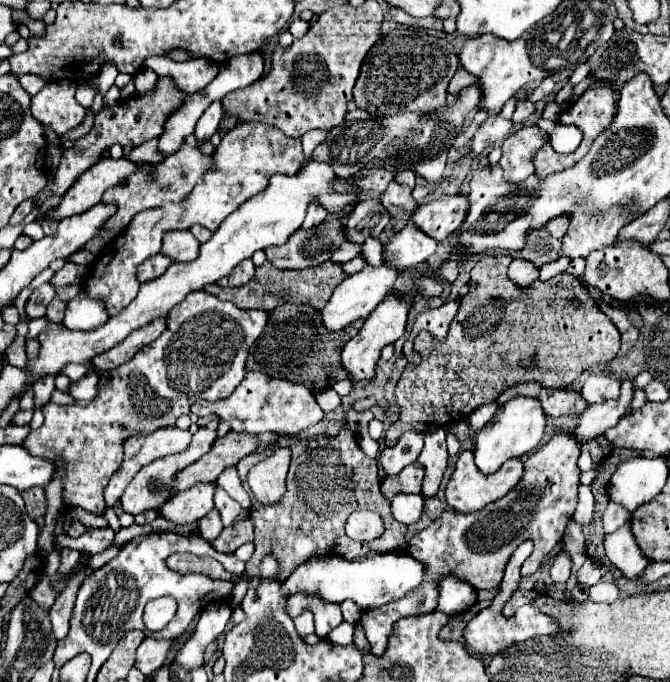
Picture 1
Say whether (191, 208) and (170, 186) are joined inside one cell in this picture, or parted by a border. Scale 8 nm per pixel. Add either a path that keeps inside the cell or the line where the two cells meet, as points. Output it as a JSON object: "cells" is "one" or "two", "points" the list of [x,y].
{"cells":"two","points":[[154,209],[165,207],[168,203],[185,201],[189,198],[189,194],[192,194],[192,191],[198,185],[201,185],[202,179]]}

